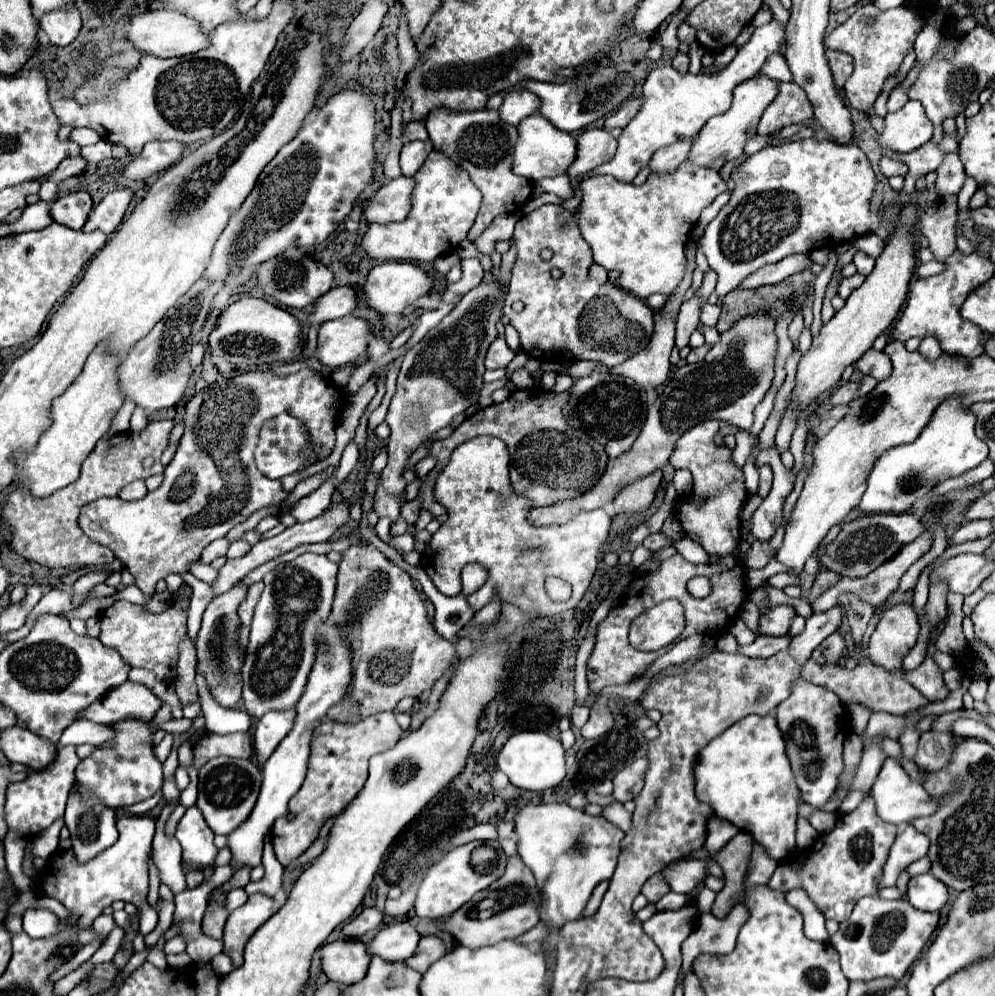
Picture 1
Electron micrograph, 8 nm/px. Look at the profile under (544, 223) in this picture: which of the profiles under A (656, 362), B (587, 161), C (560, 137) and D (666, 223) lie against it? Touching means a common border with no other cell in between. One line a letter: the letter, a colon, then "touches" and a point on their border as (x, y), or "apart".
A: touches (644, 347)
B: apart
C: apart
D: touches (584, 239)

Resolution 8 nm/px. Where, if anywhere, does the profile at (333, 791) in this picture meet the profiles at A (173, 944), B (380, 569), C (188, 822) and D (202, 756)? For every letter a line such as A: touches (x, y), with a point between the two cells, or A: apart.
A: apart
B: touches (360, 721)
C: apart
D: apart

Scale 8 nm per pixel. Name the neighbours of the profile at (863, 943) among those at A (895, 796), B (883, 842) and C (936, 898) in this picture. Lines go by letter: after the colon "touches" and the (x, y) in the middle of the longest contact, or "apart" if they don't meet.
A: apart
B: touches (856, 903)
C: touches (919, 910)

